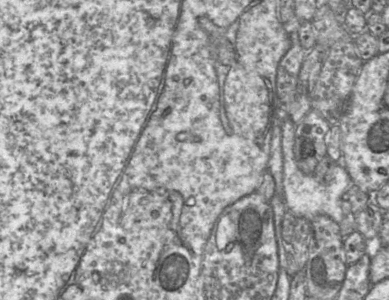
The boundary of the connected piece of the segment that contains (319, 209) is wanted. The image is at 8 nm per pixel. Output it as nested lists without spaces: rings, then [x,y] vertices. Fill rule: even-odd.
[[[288,118],[281,126],[282,128],[282,153],[283,153],[283,191],[284,201],[288,211],[297,218],[303,217],[311,221],[317,215],[326,215],[340,224],[346,217],[342,209],[344,193],[353,183],[347,170],[337,164],[332,171],[332,180],[322,182],[314,175],[304,174],[297,166],[294,156],[294,139],[296,124]]]

